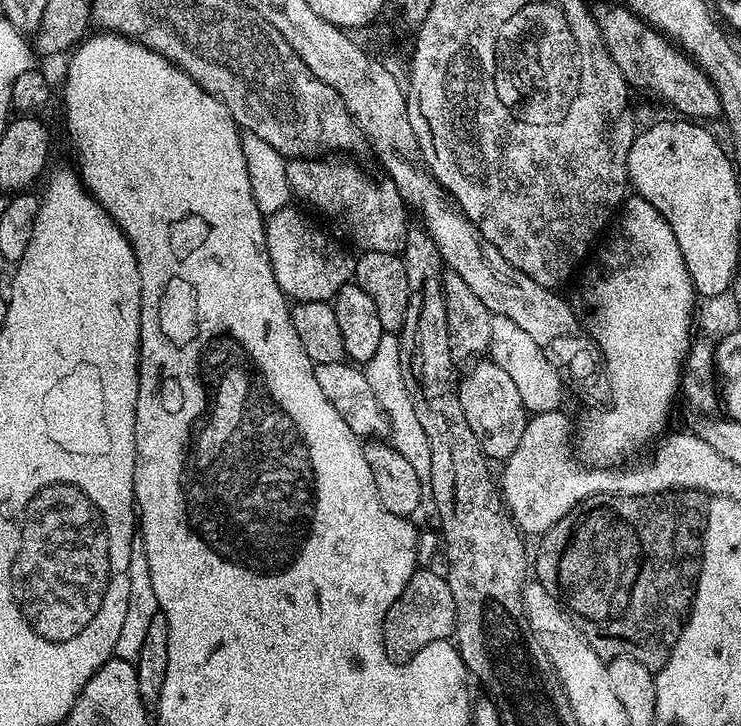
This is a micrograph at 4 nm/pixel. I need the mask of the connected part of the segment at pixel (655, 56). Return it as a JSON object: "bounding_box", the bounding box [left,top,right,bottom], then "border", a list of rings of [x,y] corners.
{"bounding_box":[594,4,722,122],"border":[[[616,4],[598,5],[594,8],[594,15],[602,42],[629,85],[633,89],[653,92],[676,111],[673,113],[693,122],[709,122],[715,116],[717,119],[721,115],[722,105],[711,78],[664,33],[651,28],[647,20],[634,15],[628,8]]]}

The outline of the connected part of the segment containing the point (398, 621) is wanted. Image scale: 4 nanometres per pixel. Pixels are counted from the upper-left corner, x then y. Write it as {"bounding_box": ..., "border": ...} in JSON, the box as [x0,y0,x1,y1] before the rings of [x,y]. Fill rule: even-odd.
{"bounding_box":[384,567,456,662],"border":[[[421,567],[412,575],[410,582],[406,584],[406,590],[390,606],[390,610],[384,619],[384,645],[386,654],[391,660],[407,662],[426,646],[447,641],[456,630],[456,611],[454,610],[454,594],[450,592],[450,586],[443,575],[440,576],[430,569]]]}

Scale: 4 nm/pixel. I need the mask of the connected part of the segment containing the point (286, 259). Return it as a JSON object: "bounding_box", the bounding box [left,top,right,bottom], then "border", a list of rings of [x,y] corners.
{"bounding_box":[266,206,356,301],"border":[[[295,206],[269,215],[266,220],[268,253],[274,278],[289,301],[331,301],[342,286],[353,279],[356,261],[353,253],[339,248],[320,228],[315,228]]]}

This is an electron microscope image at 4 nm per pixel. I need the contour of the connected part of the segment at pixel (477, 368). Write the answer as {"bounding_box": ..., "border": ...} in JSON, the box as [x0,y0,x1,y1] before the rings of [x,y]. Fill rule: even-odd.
{"bounding_box":[460,358,530,462],"border":[[[480,358],[469,368],[472,369],[468,373],[465,371],[460,378],[462,414],[466,414],[466,422],[470,422],[470,430],[474,430],[474,438],[478,438],[489,461],[503,462],[514,454],[514,450],[518,450],[530,413],[524,409],[510,374],[506,374],[502,366],[495,364],[491,358]]]}

